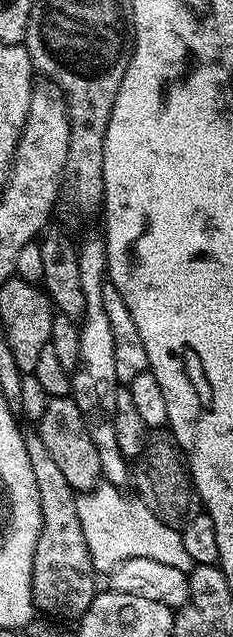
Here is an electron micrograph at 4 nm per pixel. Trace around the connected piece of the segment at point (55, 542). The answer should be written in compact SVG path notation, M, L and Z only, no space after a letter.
M28 424L22 429L22 439L31 461L32 474L36 477L36 488L40 492L42 516L41 534L37 538L36 552L33 554L32 594L35 609L46 613L47 617L66 618L79 621L91 607L98 593L97 573L91 562L83 526L80 524L76 492L61 474L52 452L44 445L44 440L35 425Z

